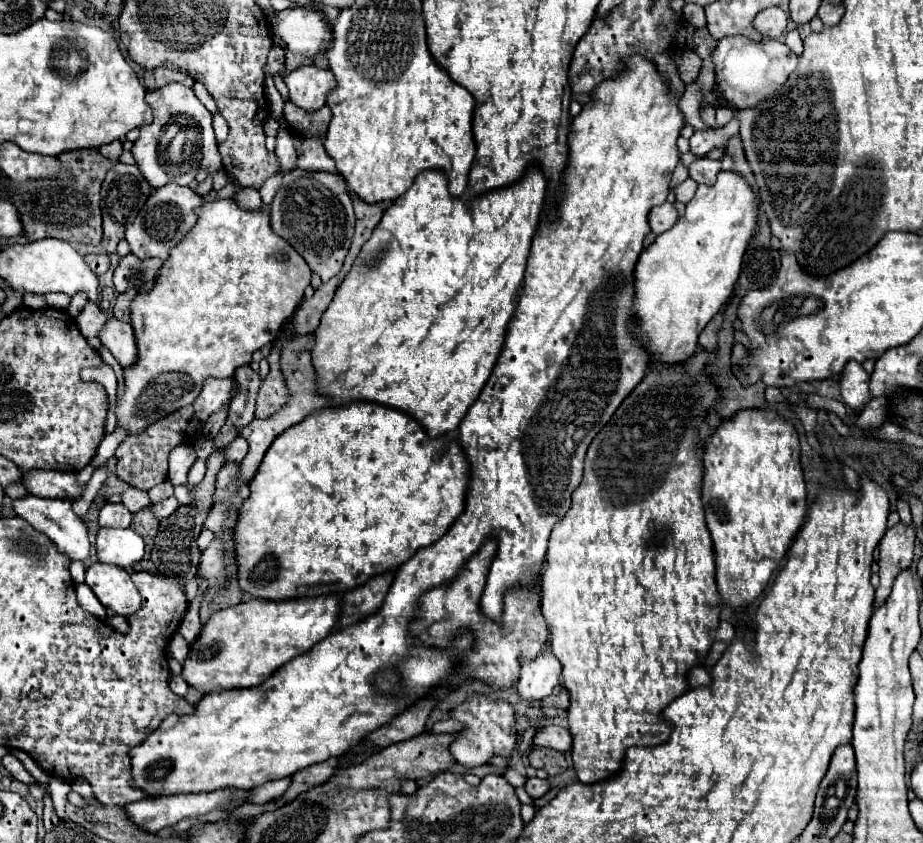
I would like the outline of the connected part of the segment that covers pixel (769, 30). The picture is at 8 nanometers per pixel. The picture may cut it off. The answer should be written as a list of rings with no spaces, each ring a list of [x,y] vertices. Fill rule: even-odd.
[[[768,7],[760,11],[754,19],[754,27],[758,29],[758,33],[770,39],[780,37],[786,31],[786,25],[788,25],[788,13],[784,13],[780,7]]]

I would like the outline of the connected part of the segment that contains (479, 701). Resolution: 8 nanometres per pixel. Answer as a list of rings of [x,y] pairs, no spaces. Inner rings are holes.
[[[474,695],[468,703],[460,705],[452,711],[452,717],[456,721],[462,721],[466,725],[464,731],[458,733],[458,739],[450,745],[450,753],[454,759],[464,765],[466,769],[486,765],[492,755],[510,757],[514,745],[516,745],[516,727],[514,727],[514,707],[510,703],[502,701],[490,701],[482,695]]]

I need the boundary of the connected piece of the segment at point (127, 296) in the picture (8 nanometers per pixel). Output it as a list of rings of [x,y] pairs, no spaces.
[[[124,291],[118,295],[116,303],[114,303],[114,317],[122,319],[122,321],[130,321],[130,303],[134,301],[136,291]]]

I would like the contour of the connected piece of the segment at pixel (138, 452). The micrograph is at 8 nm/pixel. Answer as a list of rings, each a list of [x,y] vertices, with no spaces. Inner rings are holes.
[[[192,405],[182,407],[174,413],[170,413],[168,417],[160,419],[158,423],[150,425],[148,429],[144,429],[144,433],[126,437],[116,449],[116,475],[118,475],[118,479],[122,479],[128,485],[132,485],[136,489],[142,489],[142,491],[148,491],[154,485],[166,481],[170,451],[174,447],[178,447],[180,443],[190,443],[188,421],[192,419],[192,413],[194,413]]]

